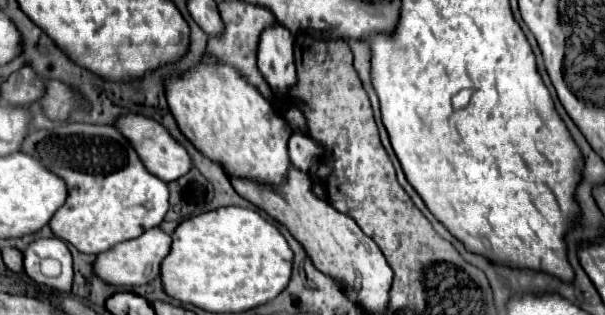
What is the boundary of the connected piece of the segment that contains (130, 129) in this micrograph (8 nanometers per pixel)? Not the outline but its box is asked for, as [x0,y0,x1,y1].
[117,114,193,182]

